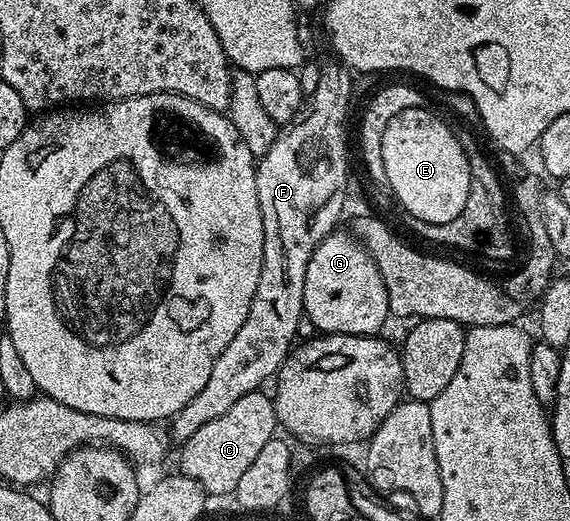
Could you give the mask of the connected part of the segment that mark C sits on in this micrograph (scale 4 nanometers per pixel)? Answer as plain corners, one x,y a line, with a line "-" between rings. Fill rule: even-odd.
257,395
244,398
244,401
237,403
237,406
228,412
223,412
223,416
203,424
203,428
199,428
195,436
180,443
180,473
186,474
188,478
200,484
206,495
232,495
243,472
247,471
255,456
263,449
271,429
273,429
273,415
269,403

